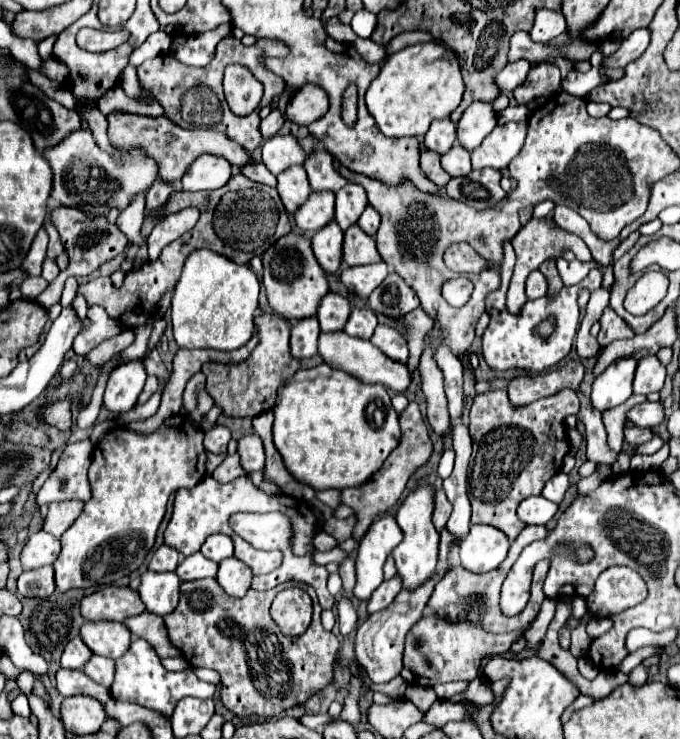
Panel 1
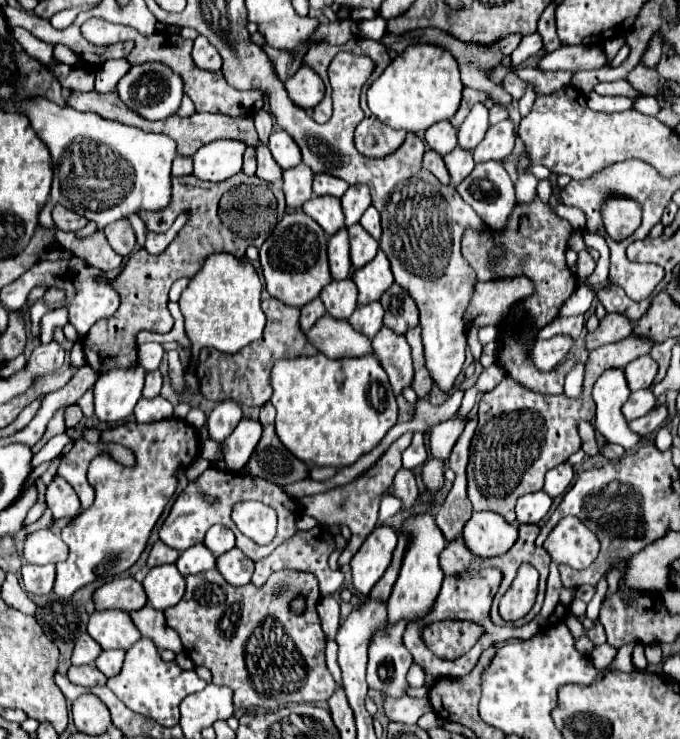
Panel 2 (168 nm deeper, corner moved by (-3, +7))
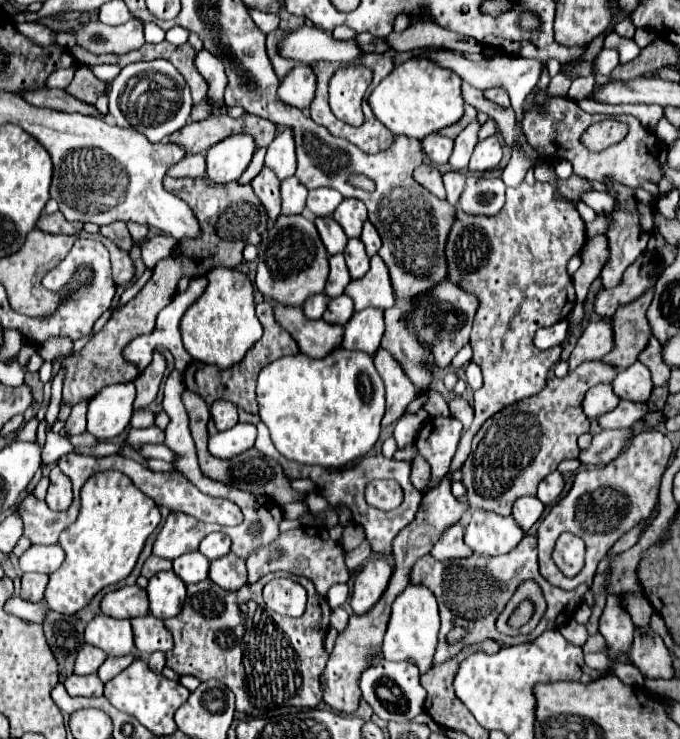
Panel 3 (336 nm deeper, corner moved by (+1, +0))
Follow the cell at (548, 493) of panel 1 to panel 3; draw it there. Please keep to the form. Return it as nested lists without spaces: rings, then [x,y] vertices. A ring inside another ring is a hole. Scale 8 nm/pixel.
[[[554,471],[550,473],[540,485],[538,485],[538,499],[544,503],[544,505],[550,505],[558,499],[558,495],[562,493],[564,489],[564,479],[562,479],[562,473],[560,471]]]

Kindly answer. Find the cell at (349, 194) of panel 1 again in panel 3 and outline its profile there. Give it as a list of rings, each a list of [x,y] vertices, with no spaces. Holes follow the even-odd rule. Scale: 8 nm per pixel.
[[[344,199],[332,217],[342,225],[348,237],[360,237],[362,225],[366,221],[366,205],[360,199]]]

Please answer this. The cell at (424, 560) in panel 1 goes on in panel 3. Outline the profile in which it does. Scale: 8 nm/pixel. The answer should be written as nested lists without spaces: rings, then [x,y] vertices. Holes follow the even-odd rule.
[[[408,583],[406,589],[394,599],[392,603],[392,615],[388,621],[388,629],[382,643],[382,653],[388,661],[406,661],[414,659],[420,673],[430,671],[432,667],[432,655],[438,641],[438,603],[430,589],[426,589],[422,583]]]

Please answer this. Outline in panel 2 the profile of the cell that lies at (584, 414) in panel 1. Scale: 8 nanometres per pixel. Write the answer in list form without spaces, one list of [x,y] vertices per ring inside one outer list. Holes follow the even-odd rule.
[[[576,362],[576,366],[566,374],[566,384],[564,384],[564,394],[578,398],[582,392],[582,382],[584,382],[584,364]]]

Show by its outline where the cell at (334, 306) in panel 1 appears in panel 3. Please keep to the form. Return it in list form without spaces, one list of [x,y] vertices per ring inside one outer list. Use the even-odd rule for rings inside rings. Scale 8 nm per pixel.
[[[338,295],[334,299],[330,299],[326,311],[324,311],[324,321],[328,323],[338,323],[338,325],[344,325],[354,313],[354,303],[348,295]]]

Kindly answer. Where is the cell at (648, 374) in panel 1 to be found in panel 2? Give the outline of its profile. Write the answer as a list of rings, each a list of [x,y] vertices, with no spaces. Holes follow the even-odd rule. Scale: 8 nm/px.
[[[648,354],[640,356],[640,358],[636,358],[624,366],[624,376],[628,380],[630,390],[650,388],[656,374],[658,374],[658,364]]]

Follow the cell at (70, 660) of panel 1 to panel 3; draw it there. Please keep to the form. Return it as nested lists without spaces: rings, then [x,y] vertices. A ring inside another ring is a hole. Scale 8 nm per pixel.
[[[84,645],[80,651],[78,651],[78,657],[76,657],[76,665],[74,665],[74,673],[78,675],[88,675],[88,673],[96,673],[96,669],[104,663],[106,659],[106,653],[98,647],[92,647],[92,645]]]

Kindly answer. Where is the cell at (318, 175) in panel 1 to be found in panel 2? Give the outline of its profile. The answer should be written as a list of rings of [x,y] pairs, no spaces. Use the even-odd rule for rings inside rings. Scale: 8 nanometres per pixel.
[[[326,174],[314,176],[314,194],[316,196],[336,196],[336,198],[340,198],[346,190],[348,190],[348,184],[340,178],[326,176]]]

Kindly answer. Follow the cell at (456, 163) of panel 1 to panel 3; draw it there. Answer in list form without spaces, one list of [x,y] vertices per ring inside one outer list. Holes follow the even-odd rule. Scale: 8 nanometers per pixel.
[[[448,171],[444,173],[444,187],[446,187],[446,193],[448,193],[448,203],[456,205],[462,191],[464,191],[464,185],[466,185],[466,175],[460,173],[460,171]]]

